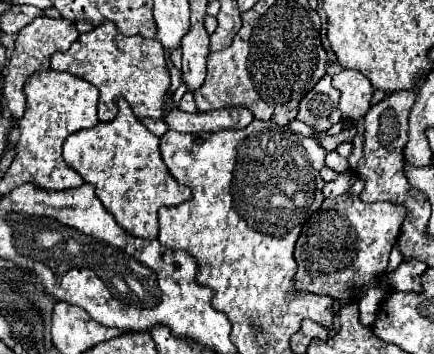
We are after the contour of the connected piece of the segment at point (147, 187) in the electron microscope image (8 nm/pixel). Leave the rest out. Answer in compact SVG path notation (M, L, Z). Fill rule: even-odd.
M117 100L117 116L111 122L97 122L93 128L87 130L79 130L67 136L65 144L63 144L63 158L65 162L81 174L81 178L89 184L95 186L99 200L105 204L105 208L109 208L109 212L117 218L119 226L123 226L127 232L131 232L133 236L139 238L147 238L153 240L157 238L157 230L159 230L159 220L157 220L157 210L161 206L177 206L185 200L191 198L191 190L187 186L181 186L167 170L167 166L161 160L159 154L159 138L149 132L131 112L129 104L125 100Z

